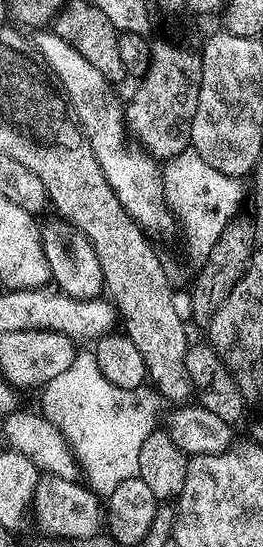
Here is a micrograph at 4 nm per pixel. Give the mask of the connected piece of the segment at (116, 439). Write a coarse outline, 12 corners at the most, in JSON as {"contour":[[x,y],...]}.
{"contour":[[94,353],[42,387],[86,485],[136,477],[154,389],[117,388]]}

